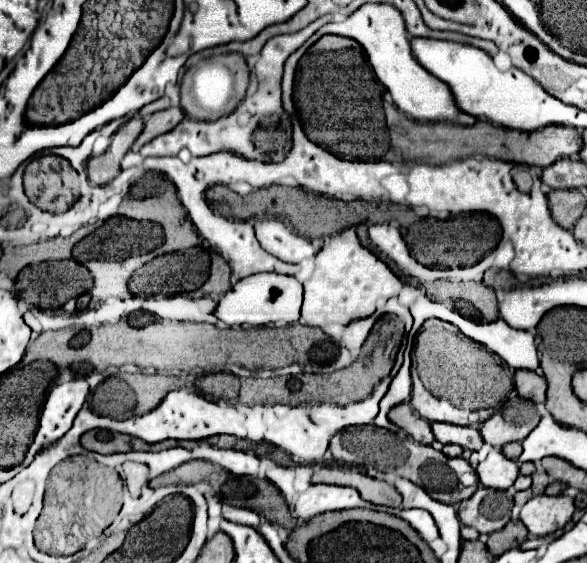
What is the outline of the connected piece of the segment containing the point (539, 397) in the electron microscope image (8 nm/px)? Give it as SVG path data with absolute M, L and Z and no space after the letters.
M518 370L514 374L514 384L516 384L516 390L522 398L528 398L532 402L546 400L546 380L542 376L538 376L536 372Z

